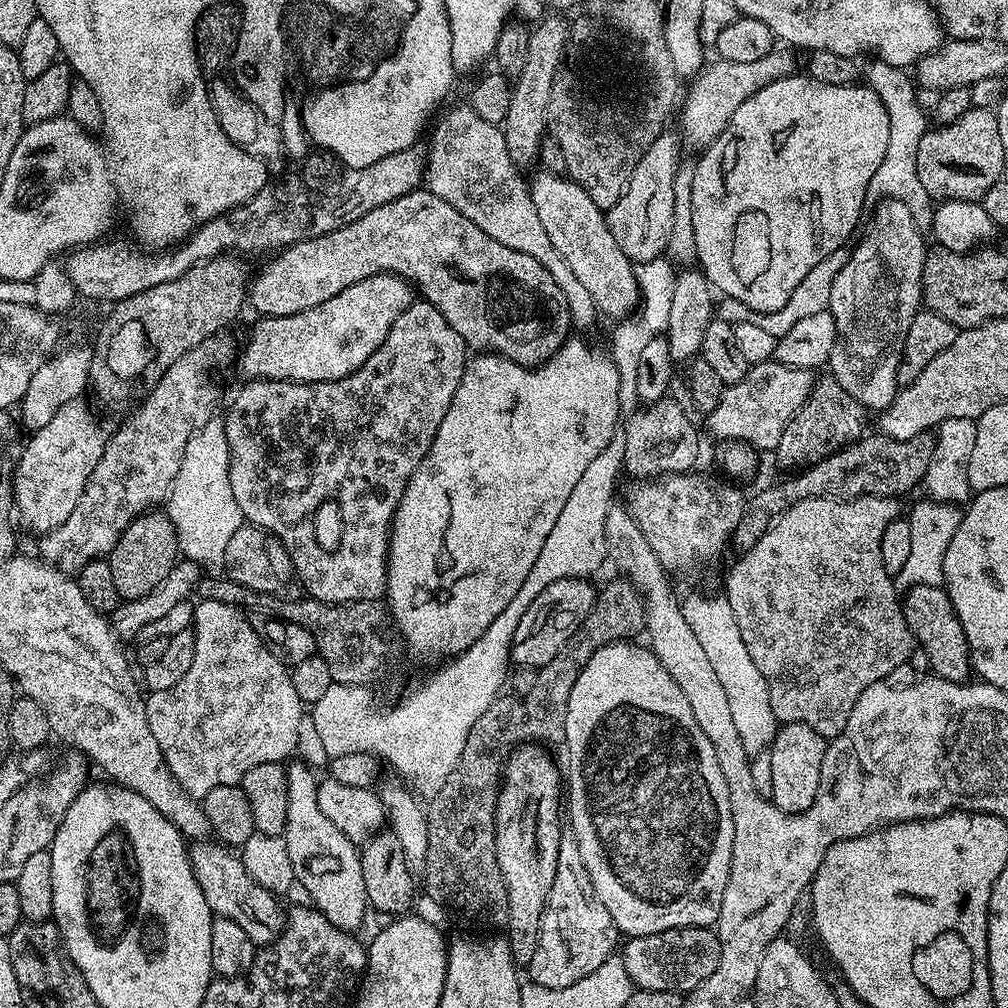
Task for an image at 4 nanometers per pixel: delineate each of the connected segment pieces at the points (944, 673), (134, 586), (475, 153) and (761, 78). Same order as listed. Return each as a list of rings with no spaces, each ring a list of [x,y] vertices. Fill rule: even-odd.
[[[914,586],[907,589],[902,596],[902,607],[906,626],[910,626],[912,639],[924,651],[928,664],[941,680],[949,680],[955,684],[963,684],[970,676],[968,643],[956,617],[954,606],[950,602],[947,591],[943,587]]]
[[[149,510],[138,517],[124,533],[107,557],[110,574],[114,574],[114,587],[118,589],[121,600],[137,600],[158,582],[162,582],[170,574],[170,570],[178,563],[176,531],[167,515],[160,510]]]
[[[468,104],[458,106],[442,116],[443,114],[439,117],[441,120],[434,130],[432,142],[426,152],[426,184],[429,191],[454,206],[460,214],[474,222],[474,226],[485,231],[496,242],[502,243],[502,246],[533,257],[544,269],[549,270],[550,276],[557,284],[560,280],[568,280],[570,266],[561,254],[554,250],[553,243],[543,229],[542,220],[533,204],[531,189],[527,181],[519,176],[519,167],[510,158],[503,129],[499,125],[483,121]]]
[[[774,48],[770,54],[758,58],[753,62],[731,62],[725,59],[715,59],[707,63],[699,74],[691,81],[691,88],[682,102],[679,111],[680,128],[678,132],[681,137],[681,145],[688,151],[697,150],[702,152],[714,143],[724,132],[729,124],[730,118],[738,106],[746,102],[747,98],[753,96],[762,87],[768,86],[770,82],[781,80],[786,76],[793,75],[796,71],[795,53],[788,48]]]

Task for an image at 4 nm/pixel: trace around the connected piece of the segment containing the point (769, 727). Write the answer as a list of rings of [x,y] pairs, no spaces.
[[[720,594],[692,596],[683,601],[682,607],[690,630],[694,630],[706,659],[714,666],[714,674],[718,674],[718,682],[726,689],[726,699],[730,702],[730,711],[746,754],[753,758],[765,755],[776,737],[778,721],[774,710],[770,710],[766,678],[762,678],[758,666],[754,666],[746,642],[742,642],[742,630],[738,630],[738,622],[734,622],[734,610],[730,610],[728,601]]]

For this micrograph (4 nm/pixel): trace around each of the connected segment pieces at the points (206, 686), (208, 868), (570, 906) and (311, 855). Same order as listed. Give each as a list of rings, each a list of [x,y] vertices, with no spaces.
[[[200,600],[195,605],[194,631],[196,645],[190,670],[176,686],[151,693],[146,707],[148,725],[164,751],[170,774],[189,796],[203,798],[219,784],[239,785],[246,770],[262,766],[262,762],[287,761],[300,740],[300,723],[305,723],[306,708],[294,691],[291,671],[266,650],[251,619],[239,607]]]
[[[196,842],[191,845],[192,869],[194,878],[198,878],[198,886],[202,886],[202,894],[206,894],[206,902],[213,914],[222,918],[230,918],[246,930],[246,935],[257,946],[272,946],[286,927],[286,912],[273,893],[258,886],[246,874],[239,855],[235,851],[225,850],[217,843]]]
[[[575,838],[561,839],[558,850],[558,870],[554,874],[554,886],[550,886],[550,894],[546,898],[546,906],[542,914],[540,932],[538,933],[538,950],[534,950],[534,958],[526,965],[527,979],[533,984],[544,987],[560,988],[573,986],[579,979],[593,974],[598,966],[617,951],[616,923],[610,918],[610,910],[598,897],[590,882],[590,874],[586,870],[586,862],[582,862],[582,850],[578,848]]]
[[[304,764],[287,765],[288,802],[283,838],[290,850],[296,883],[306,886],[312,904],[331,924],[344,932],[355,933],[356,927],[370,912],[366,886],[362,882],[362,862],[357,845],[352,843],[318,807],[318,776]]]

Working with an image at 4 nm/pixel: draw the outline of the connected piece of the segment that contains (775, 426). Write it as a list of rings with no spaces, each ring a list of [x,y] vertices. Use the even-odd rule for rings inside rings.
[[[779,362],[753,364],[736,384],[724,389],[718,406],[706,421],[706,427],[720,442],[751,444],[757,450],[775,450],[782,438],[782,430],[802,410],[810,398],[814,383],[814,372],[810,368],[787,368]]]

